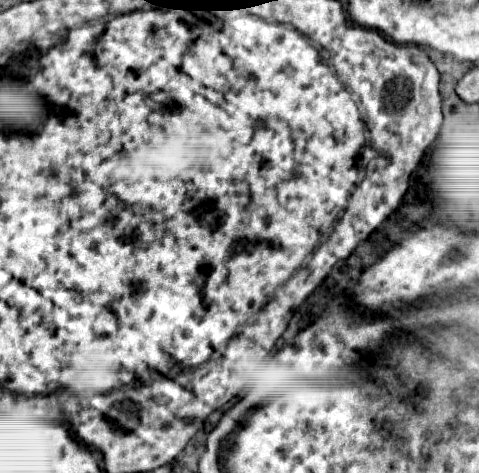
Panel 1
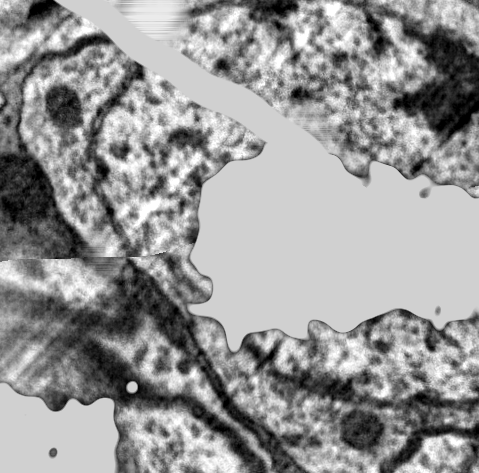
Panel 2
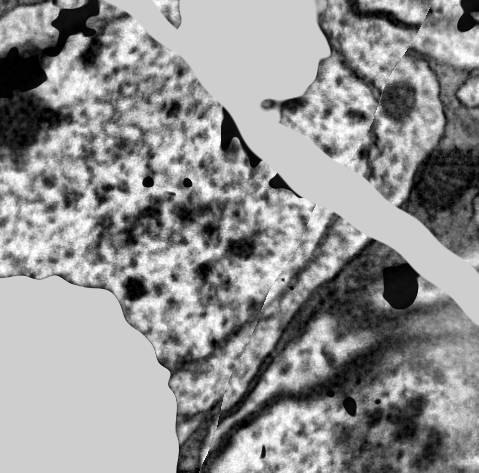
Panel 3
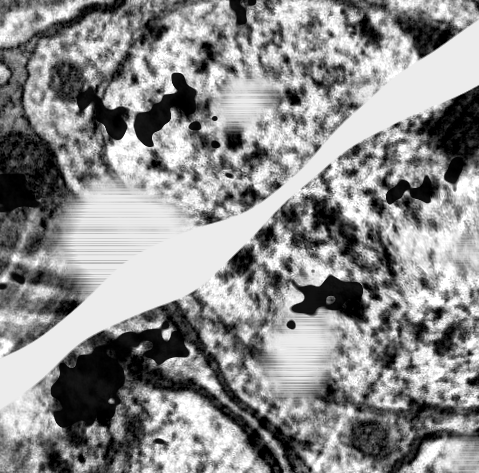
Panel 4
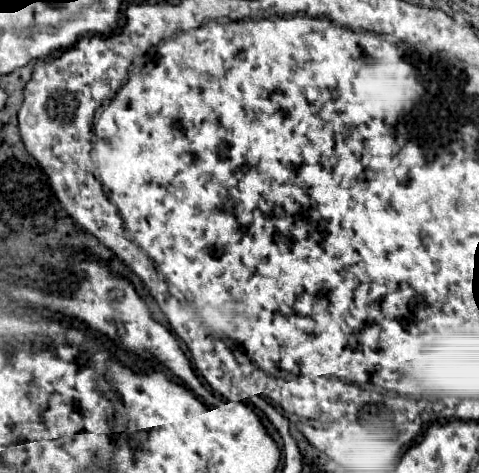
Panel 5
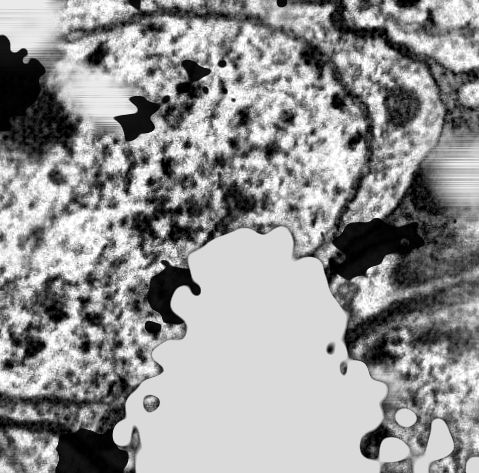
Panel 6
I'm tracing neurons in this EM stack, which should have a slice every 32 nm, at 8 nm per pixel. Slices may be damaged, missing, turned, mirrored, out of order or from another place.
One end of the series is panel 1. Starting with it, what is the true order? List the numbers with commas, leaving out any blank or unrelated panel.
1, 2, 3, 4, 5, 6

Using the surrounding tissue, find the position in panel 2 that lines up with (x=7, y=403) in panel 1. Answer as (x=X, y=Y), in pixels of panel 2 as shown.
(x=478, y=411)

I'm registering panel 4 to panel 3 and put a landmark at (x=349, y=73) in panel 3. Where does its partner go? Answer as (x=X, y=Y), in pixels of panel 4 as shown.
(x=124, y=67)

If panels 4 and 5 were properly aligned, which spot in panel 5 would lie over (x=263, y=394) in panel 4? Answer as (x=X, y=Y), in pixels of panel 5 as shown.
(x=236, y=381)

